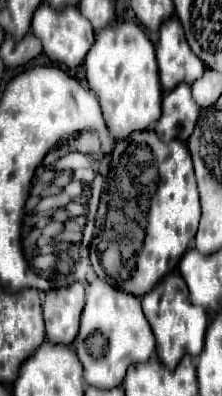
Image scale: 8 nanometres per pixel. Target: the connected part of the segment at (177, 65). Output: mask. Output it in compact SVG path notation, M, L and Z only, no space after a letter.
M168 17L160 27L160 41L156 45L156 59L160 69L160 83L164 89L174 89L178 81L192 83L202 77L206 65L196 57L186 43L184 29L178 17Z

